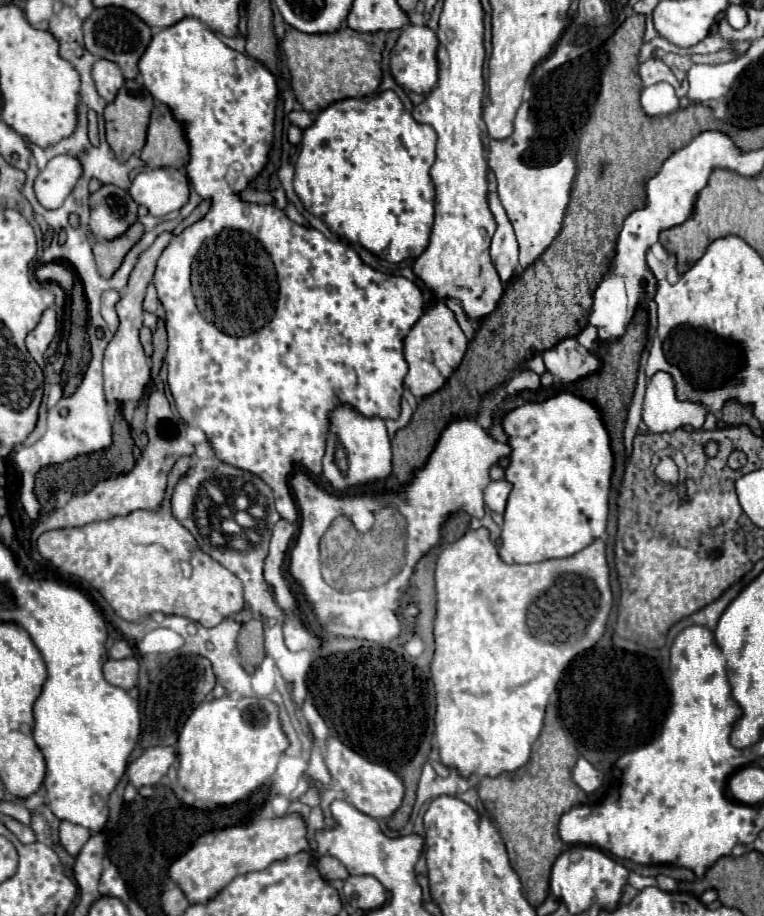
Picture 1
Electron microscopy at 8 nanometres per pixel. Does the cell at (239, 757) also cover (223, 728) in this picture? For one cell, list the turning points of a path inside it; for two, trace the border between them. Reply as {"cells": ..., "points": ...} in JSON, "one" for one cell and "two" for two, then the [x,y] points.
{"cells":"one","points":[[230,745]]}

